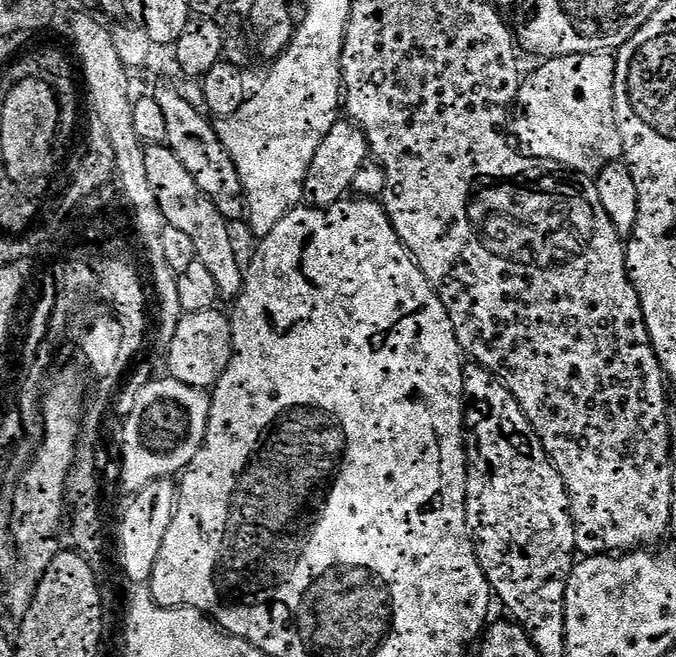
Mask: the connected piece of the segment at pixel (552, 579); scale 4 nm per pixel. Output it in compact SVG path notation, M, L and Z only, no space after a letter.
M475 362L464 369L464 402L468 431L468 481L464 506L468 513L468 531L476 546L476 557L495 599L499 603L501 600L516 615L513 616L515 623L530 630L533 637L548 636L552 628L561 627L565 577L572 571L576 552L576 528L572 524L568 490L533 432L532 423L524 417L514 394L510 394L508 387L487 368Z

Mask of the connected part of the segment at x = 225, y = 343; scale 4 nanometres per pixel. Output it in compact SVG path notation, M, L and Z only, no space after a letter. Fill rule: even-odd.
M220 310L207 312L190 312L181 315L174 330L172 340L167 341L168 370L167 375L186 386L211 390L222 378L226 366L232 357L232 322Z

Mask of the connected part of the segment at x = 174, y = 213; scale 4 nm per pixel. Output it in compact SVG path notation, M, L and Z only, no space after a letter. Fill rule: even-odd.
M164 144L145 147L144 158L146 175L167 225L177 228L192 243L192 248L196 251L195 259L202 266L206 266L210 274L214 274L217 293L221 297L239 297L244 287L246 272L242 267L242 260L240 264L239 258L236 257L236 248L232 245L231 234L228 233L229 221L216 209L212 199L202 194L198 182L194 182L194 178L186 174L186 166L182 166L182 162L178 162L176 155Z

